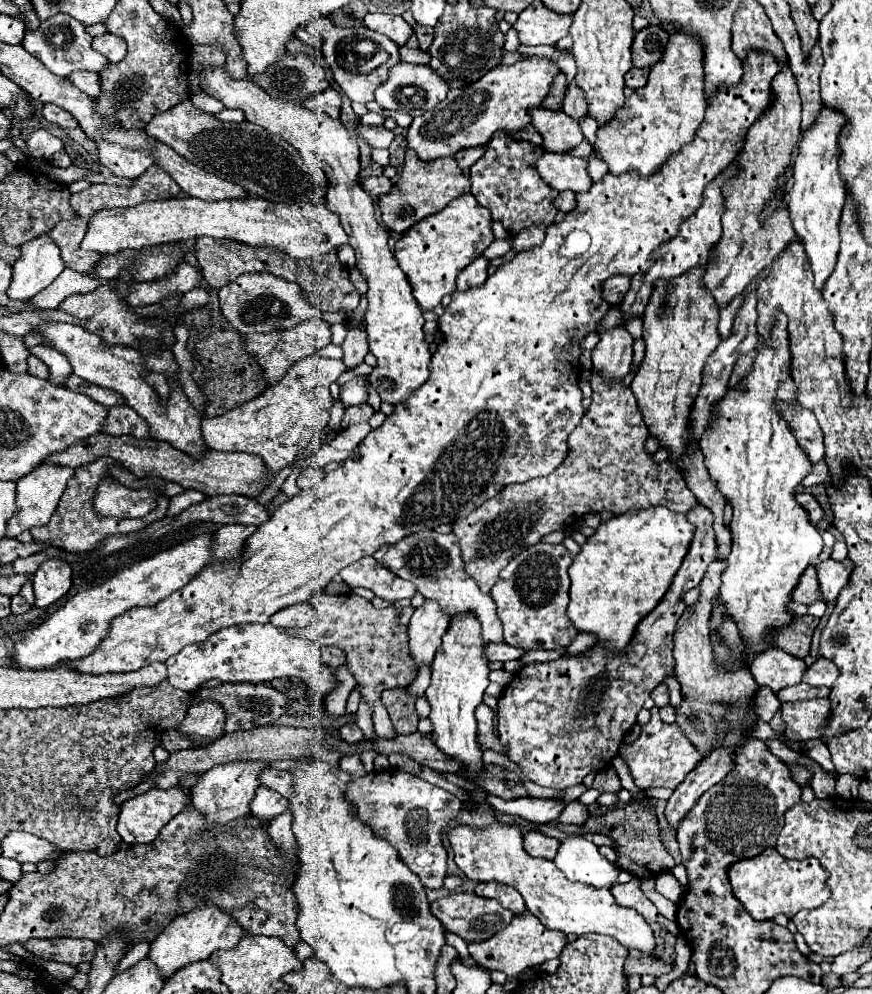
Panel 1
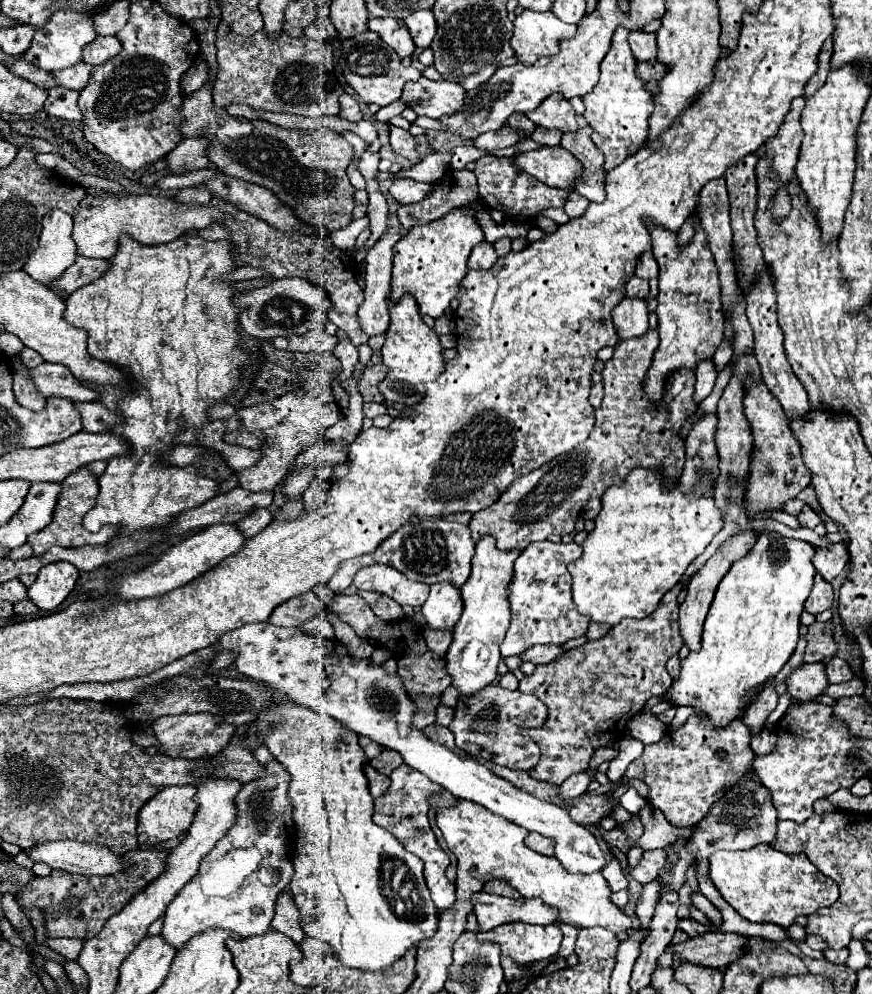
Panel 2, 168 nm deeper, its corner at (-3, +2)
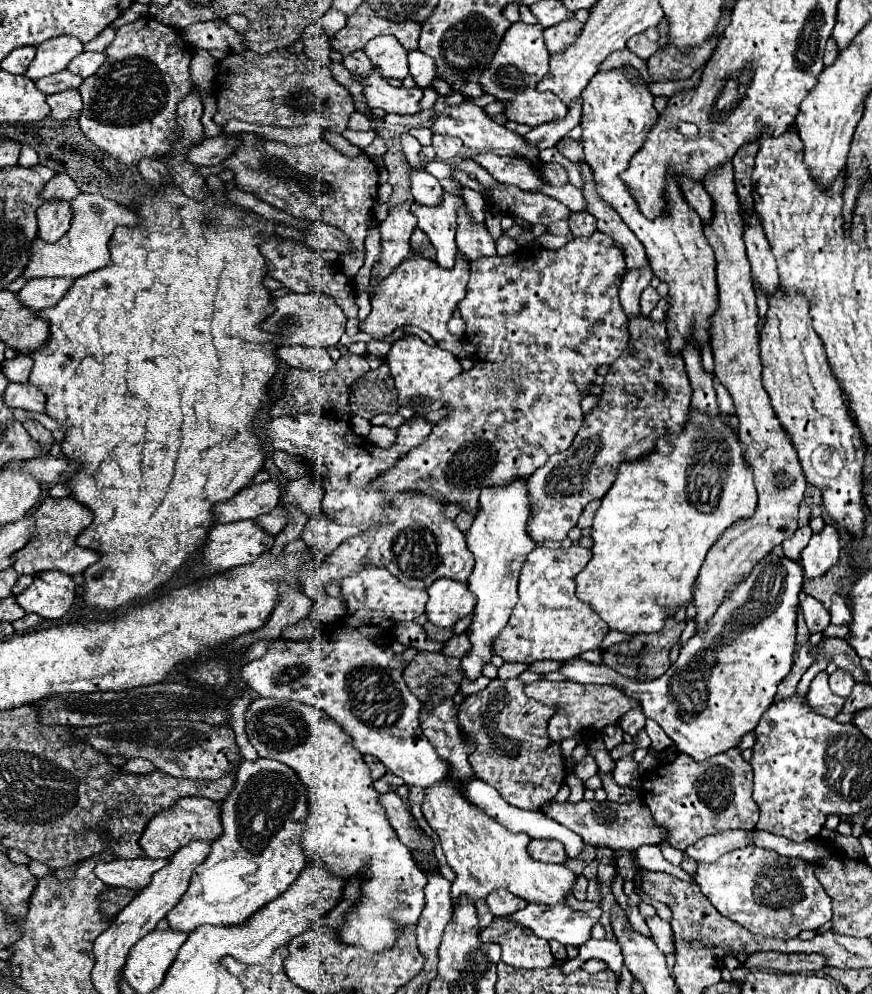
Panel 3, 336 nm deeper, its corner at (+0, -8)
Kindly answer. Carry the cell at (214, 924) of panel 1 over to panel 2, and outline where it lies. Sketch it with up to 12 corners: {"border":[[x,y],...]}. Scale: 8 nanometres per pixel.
{"border":[[282,763],[244,783],[236,823],[164,911],[180,949],[268,931],[292,879]]}

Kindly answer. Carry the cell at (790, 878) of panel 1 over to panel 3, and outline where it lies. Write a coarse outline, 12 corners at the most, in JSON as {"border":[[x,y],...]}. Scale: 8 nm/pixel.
{"border":[[745,847],[695,883],[749,933],[793,939],[831,919],[813,867]]}

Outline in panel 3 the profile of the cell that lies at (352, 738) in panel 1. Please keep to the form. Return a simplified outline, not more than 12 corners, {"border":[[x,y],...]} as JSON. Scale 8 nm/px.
{"border":[[365,755],[365,763],[371,769],[371,779],[379,779],[385,773],[385,765]]}

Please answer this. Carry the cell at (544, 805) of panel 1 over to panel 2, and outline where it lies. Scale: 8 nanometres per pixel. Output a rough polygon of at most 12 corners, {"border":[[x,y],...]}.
{"border":[[572,775],[560,785],[562,797],[586,793],[590,775]]}

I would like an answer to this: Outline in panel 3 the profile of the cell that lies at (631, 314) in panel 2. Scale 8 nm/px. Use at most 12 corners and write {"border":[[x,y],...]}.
{"border":[[627,271],[621,307],[629,321],[643,317],[639,297],[653,273]]}

